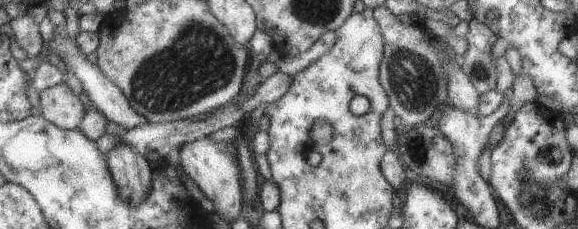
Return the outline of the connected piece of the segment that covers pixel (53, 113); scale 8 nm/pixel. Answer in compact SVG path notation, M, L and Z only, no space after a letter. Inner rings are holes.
M62 82L39 93L42 115L60 129L78 130L86 115L86 107L80 97Z

